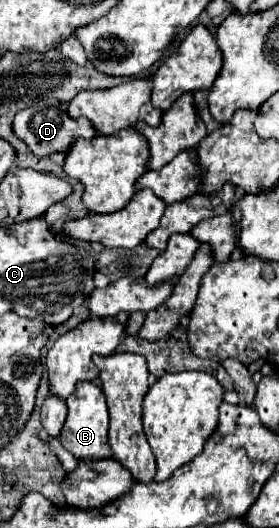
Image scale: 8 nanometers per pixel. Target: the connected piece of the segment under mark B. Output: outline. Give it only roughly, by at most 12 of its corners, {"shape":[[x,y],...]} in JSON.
{"shape":[[97,382],[67,398],[61,444],[79,460],[111,458]]}

